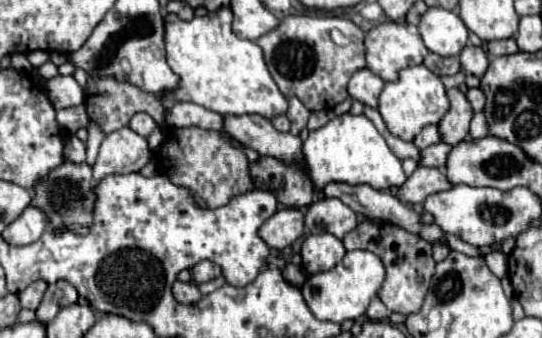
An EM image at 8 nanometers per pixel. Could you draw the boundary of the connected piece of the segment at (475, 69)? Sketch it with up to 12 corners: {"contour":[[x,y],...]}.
{"contour":[[466,46],[460,64],[466,74],[480,78],[488,68],[482,48]]}

